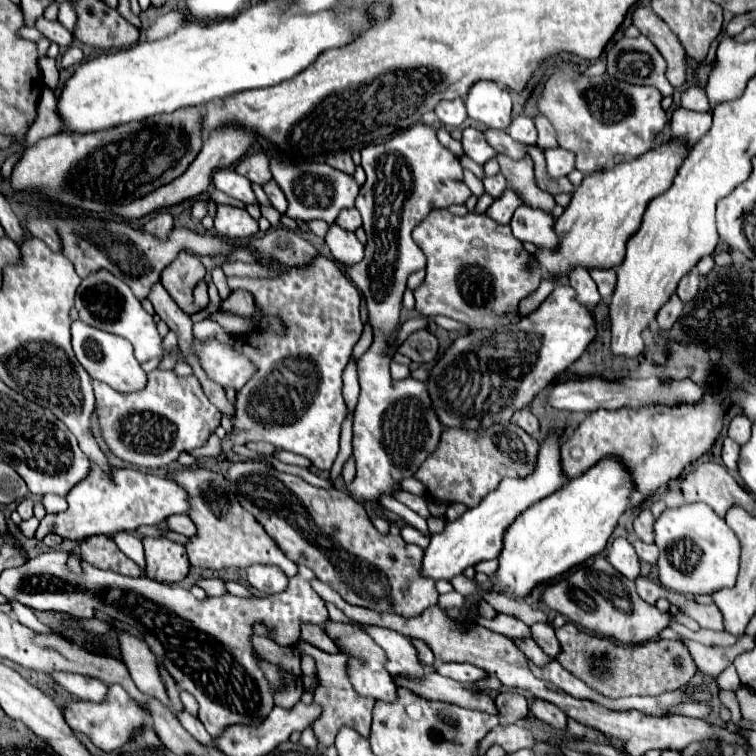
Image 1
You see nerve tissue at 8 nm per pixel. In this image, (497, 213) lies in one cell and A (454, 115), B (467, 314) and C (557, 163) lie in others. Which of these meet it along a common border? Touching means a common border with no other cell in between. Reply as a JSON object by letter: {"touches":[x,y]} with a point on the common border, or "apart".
{"A":"apart","B":{"touches":[495,220]},"C":"apart"}

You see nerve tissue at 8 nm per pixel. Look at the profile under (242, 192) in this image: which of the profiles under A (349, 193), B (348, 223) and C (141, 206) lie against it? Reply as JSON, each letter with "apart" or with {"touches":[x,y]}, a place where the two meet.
{"A":"apart","B":"apart","C":{"touches":[218,170]}}

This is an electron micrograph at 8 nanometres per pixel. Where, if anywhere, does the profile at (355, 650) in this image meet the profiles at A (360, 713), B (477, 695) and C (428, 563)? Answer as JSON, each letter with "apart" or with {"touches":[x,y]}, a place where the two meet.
{"A":{"touches":[349,679]},"B":{"touches":[396,681]},"C":"apart"}

